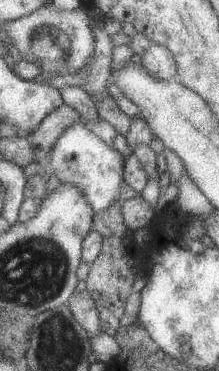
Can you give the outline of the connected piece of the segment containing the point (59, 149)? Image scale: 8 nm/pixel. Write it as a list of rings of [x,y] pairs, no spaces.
[[[81,120],[70,125],[64,135],[60,135],[51,151],[52,157],[45,161],[23,166],[22,171],[27,179],[34,175],[56,175],[61,183],[80,189],[94,211],[104,211],[120,200],[124,184],[124,157],[116,148],[96,136]]]

